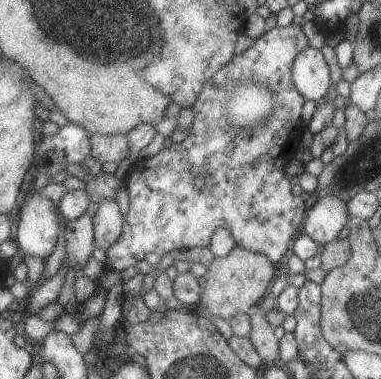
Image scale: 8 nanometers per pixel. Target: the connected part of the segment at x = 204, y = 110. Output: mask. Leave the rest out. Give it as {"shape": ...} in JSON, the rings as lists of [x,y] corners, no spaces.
{"shape":[[[298,25],[275,26],[257,37],[251,47],[239,53],[228,66],[221,67],[215,79],[204,88],[193,109],[199,121],[188,130],[188,136],[181,143],[163,148],[154,157],[139,161],[126,182],[130,208],[124,216],[121,237],[107,250],[105,271],[122,272],[135,267],[144,261],[147,253],[162,257],[177,249],[209,248],[213,235],[220,229],[227,229],[237,246],[261,253],[272,263],[287,253],[289,241],[294,239],[303,221],[306,202],[305,196],[292,194],[289,177],[283,173],[283,165],[301,148],[300,112],[306,100],[292,83],[292,64],[301,46],[307,48],[308,41]]]}

